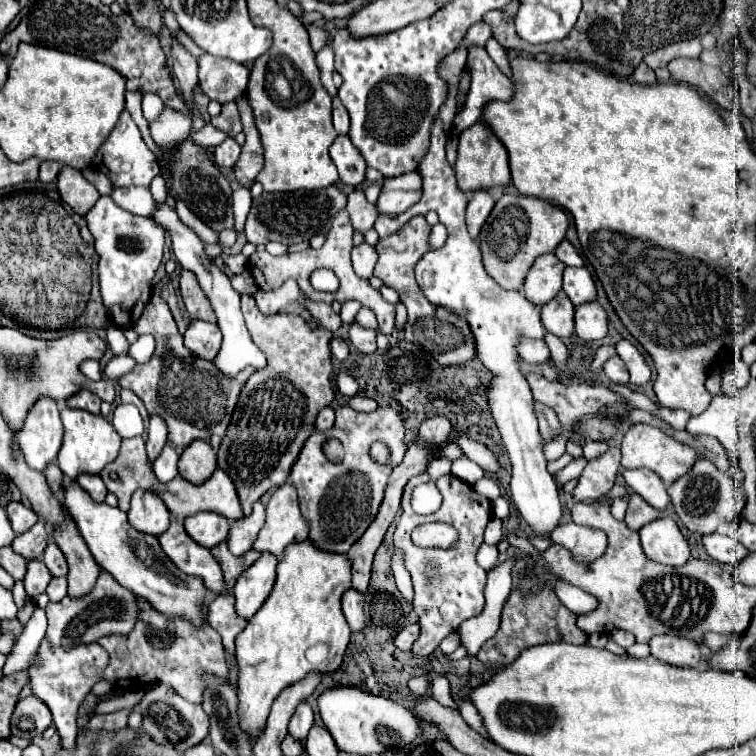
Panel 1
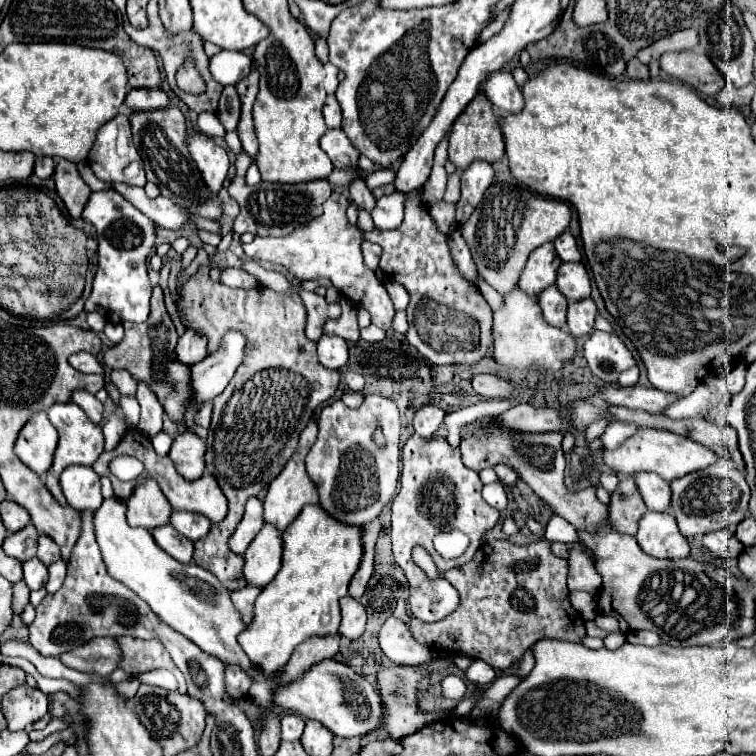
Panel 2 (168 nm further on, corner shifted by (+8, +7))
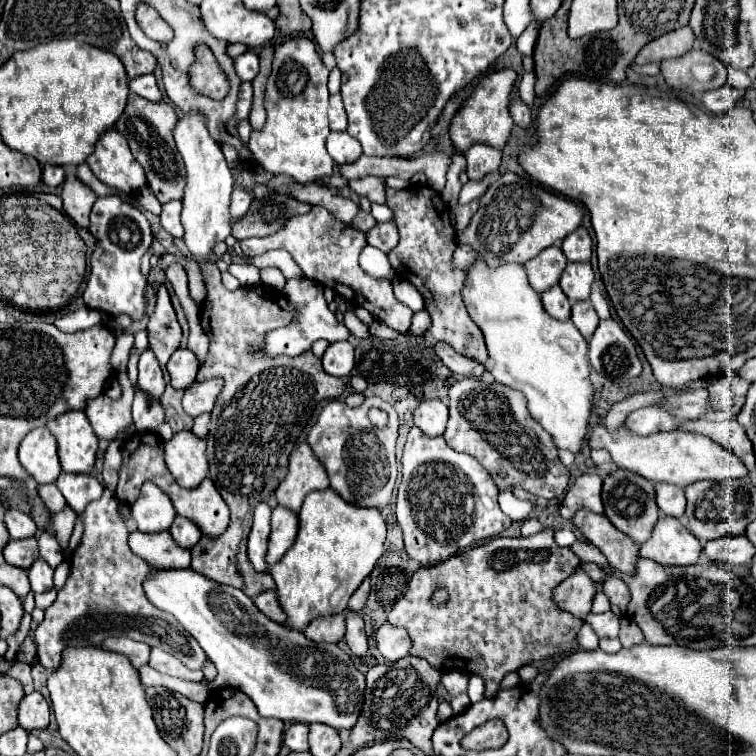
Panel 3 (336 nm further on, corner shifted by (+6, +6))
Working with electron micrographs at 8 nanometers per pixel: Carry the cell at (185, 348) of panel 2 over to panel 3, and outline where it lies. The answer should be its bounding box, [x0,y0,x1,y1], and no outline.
[167,350,199,390]

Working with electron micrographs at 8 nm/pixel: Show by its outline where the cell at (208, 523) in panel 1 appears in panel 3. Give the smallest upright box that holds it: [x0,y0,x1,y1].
[169,516,203,550]

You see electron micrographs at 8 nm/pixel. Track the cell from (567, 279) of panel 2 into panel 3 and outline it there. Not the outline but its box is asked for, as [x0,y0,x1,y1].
[559,262,595,302]

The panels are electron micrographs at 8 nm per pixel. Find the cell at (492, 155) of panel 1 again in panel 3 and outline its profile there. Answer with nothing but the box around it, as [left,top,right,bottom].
[449,68,517,152]

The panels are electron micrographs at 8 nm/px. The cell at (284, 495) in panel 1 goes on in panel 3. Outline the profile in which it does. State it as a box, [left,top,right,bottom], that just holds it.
[275,442,329,512]

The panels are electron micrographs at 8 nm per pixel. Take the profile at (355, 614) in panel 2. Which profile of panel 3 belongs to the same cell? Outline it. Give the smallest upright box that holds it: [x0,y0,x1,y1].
[345,610,367,656]

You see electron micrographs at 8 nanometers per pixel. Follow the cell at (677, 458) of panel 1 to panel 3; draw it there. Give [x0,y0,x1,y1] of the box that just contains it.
[589,420,747,488]

